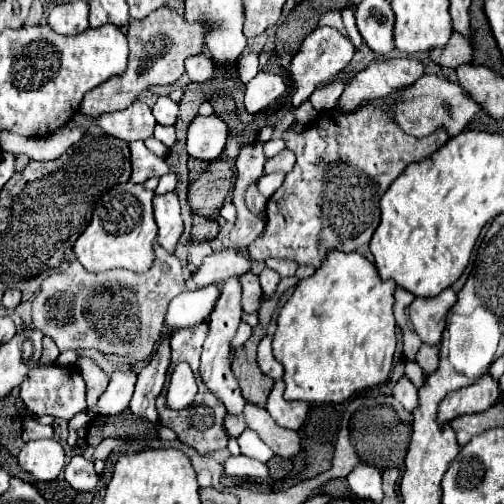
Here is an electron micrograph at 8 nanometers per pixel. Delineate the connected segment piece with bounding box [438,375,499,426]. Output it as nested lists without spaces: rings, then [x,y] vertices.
[[[483,375],[474,384],[449,393],[440,403],[438,409],[438,423],[445,425],[465,413],[481,413],[489,409],[499,397],[499,385],[493,377]]]

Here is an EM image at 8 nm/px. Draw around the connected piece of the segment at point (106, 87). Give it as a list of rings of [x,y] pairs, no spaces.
[[[161,7],[149,17],[129,21],[127,41],[129,41],[129,63],[125,75],[109,79],[101,87],[89,91],[81,103],[81,113],[89,117],[99,117],[103,113],[113,113],[129,107],[137,95],[153,85],[173,85],[185,73],[185,59],[205,51],[205,35],[209,27],[205,23],[187,23],[183,13],[177,9]]]

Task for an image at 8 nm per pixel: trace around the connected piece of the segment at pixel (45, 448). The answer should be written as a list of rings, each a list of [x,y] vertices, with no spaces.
[[[55,439],[29,441],[17,455],[21,469],[29,471],[39,481],[55,479],[65,467],[65,451]]]

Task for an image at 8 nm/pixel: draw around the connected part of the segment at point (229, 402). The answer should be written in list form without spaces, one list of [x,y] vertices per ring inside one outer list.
[[[229,277],[225,281],[225,287],[223,287],[223,293],[219,297],[219,303],[217,307],[213,309],[213,315],[209,317],[209,335],[205,339],[205,345],[203,345],[203,353],[201,353],[201,379],[203,383],[207,385],[207,389],[225,403],[227,411],[229,413],[241,413],[243,407],[245,407],[245,399],[239,391],[239,385],[237,385],[237,379],[231,371],[231,361],[229,361],[229,343],[237,331],[237,325],[241,323],[241,287],[239,287],[239,281],[237,277]]]

